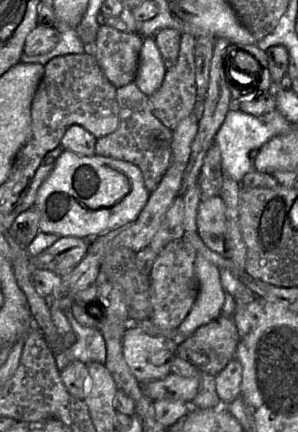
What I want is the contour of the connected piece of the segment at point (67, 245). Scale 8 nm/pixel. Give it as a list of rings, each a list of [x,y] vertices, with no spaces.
[[[60,237],[58,241],[30,261],[29,274],[36,269],[67,276],[87,255],[91,241],[79,237]]]

